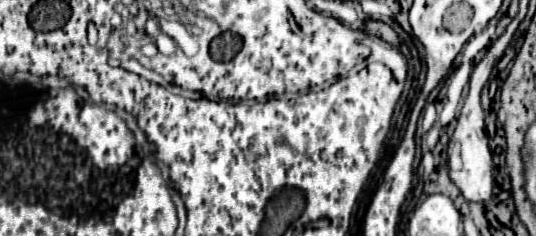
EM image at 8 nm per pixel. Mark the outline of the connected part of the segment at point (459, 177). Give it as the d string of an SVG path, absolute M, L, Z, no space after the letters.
M513 21L510 23L503 35L489 47L487 55L477 63L477 67L473 69L471 73L471 79L469 79L469 91L467 91L467 99L463 103L463 109L461 109L461 115L457 119L457 127L455 127L455 133L449 141L449 149L447 149L447 167L449 167L449 177L451 181L459 187L461 195L467 199L467 201L489 201L491 195L493 195L493 185L495 185L495 179L493 179L493 161L491 161L491 151L489 151L489 141L487 141L487 135L485 135L485 113L481 109L481 89L485 87L485 83L489 81L489 75L491 75L491 69L495 67L495 63L501 59L503 51L507 49L509 41L513 39L520 21Z

